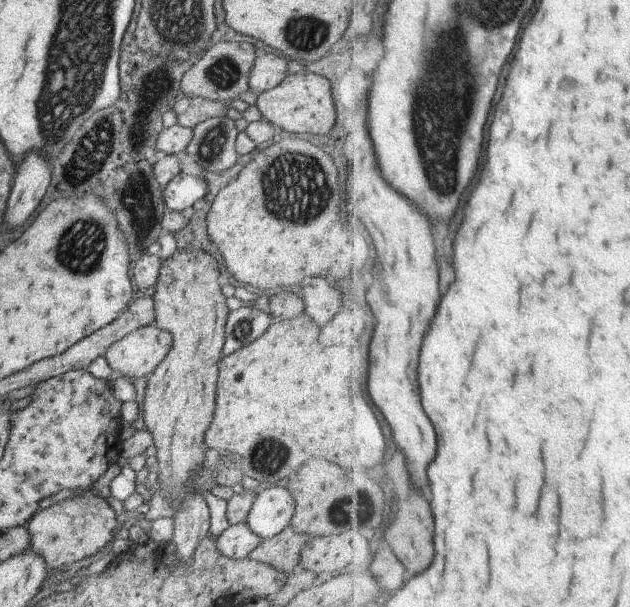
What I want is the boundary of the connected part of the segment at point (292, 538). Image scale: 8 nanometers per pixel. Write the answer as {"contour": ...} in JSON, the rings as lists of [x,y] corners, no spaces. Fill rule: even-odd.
{"contour":[[[287,525],[274,537],[260,539],[260,543],[246,558],[288,575],[299,567],[300,550],[307,540],[304,534],[293,532],[293,529]]]}

